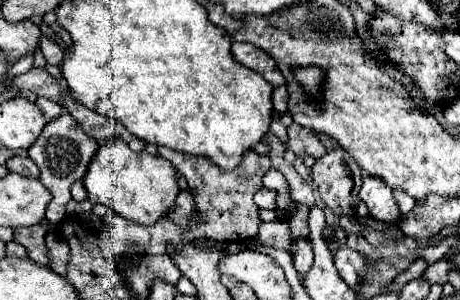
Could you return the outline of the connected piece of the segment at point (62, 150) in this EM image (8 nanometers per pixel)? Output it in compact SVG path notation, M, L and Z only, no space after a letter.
M63 114L55 120L51 120L41 136L37 138L37 142L27 150L29 158L39 166L39 172L41 172L41 182L53 190L53 200L49 202L47 206L47 214L45 214L45 220L49 224L59 224L67 210L65 210L65 204L71 200L71 194L69 194L69 188L75 180L81 180L87 172L87 166L91 162L91 158L97 154L97 150L101 148L101 142L95 140L95 138L89 138L89 134L85 134L81 130L81 126L77 126L77 122L73 122L73 118L69 118L69 114Z

